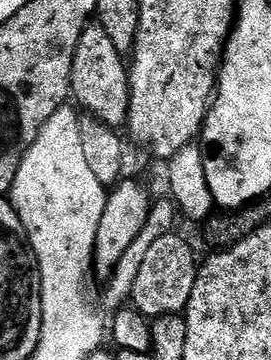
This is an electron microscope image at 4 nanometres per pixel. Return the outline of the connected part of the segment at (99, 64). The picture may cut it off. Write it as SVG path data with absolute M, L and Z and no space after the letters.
M88 25L81 33L81 41L73 53L71 94L74 102L80 108L83 106L82 110L97 121L114 129L126 128L131 104L129 67L124 56L113 45L113 41L109 41L103 27Z

